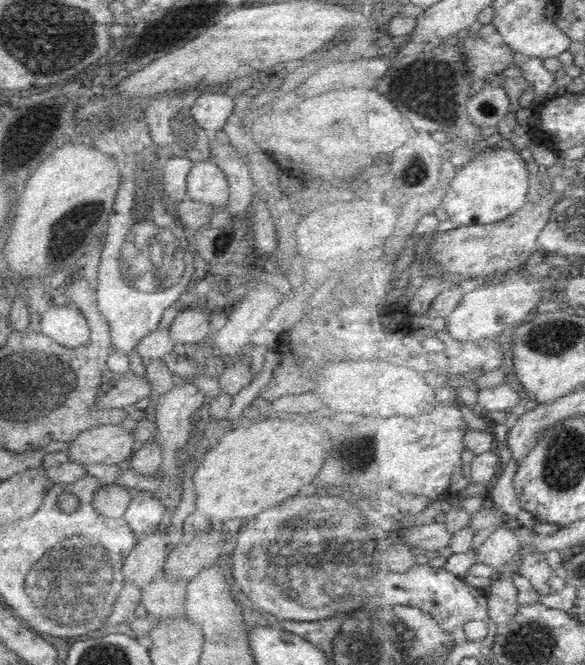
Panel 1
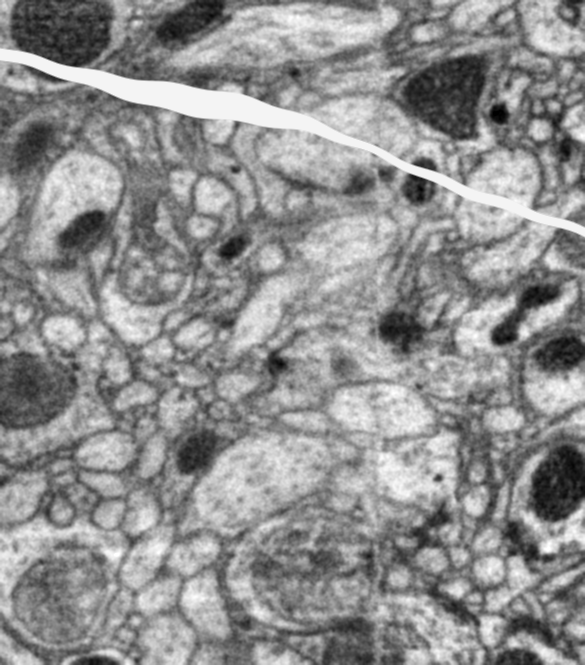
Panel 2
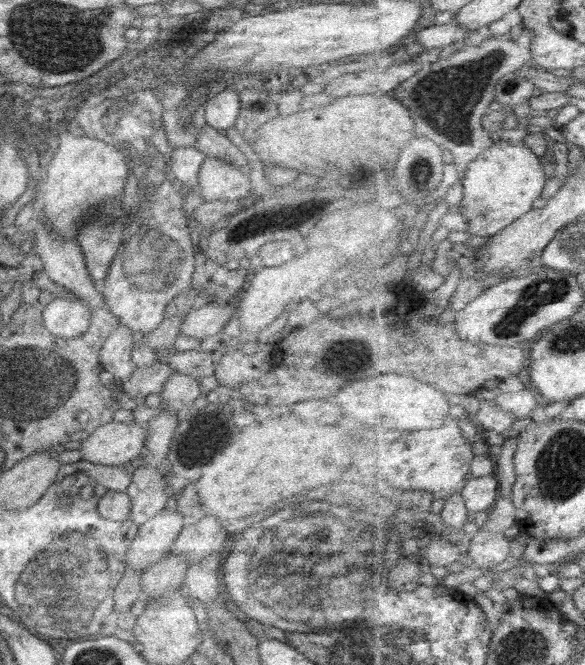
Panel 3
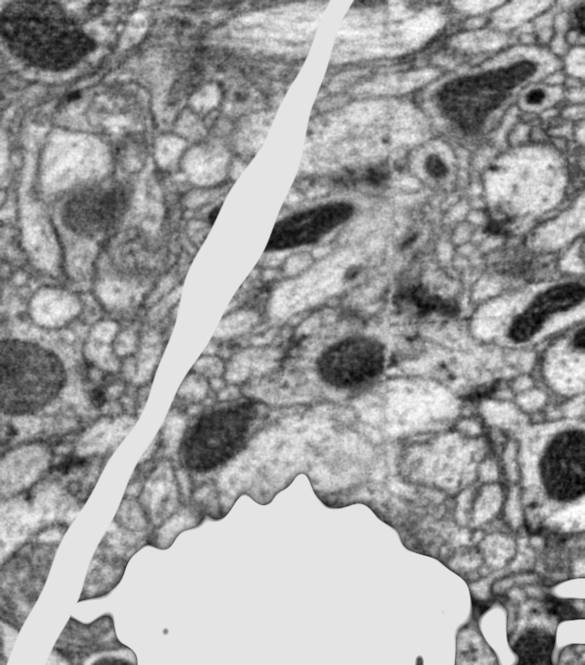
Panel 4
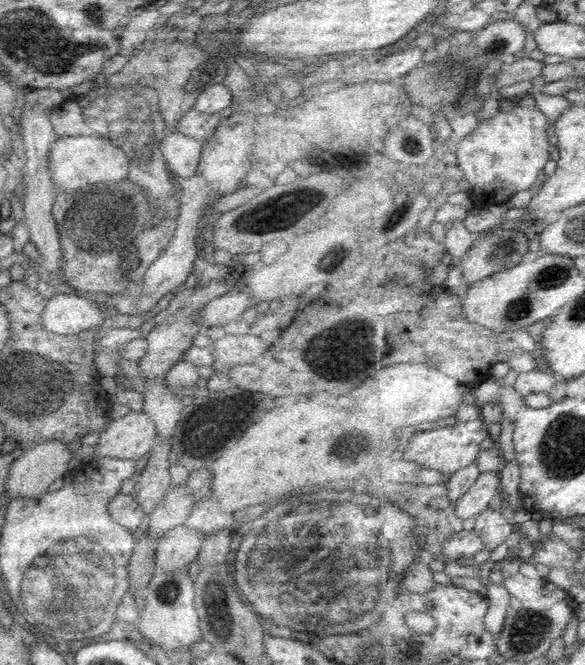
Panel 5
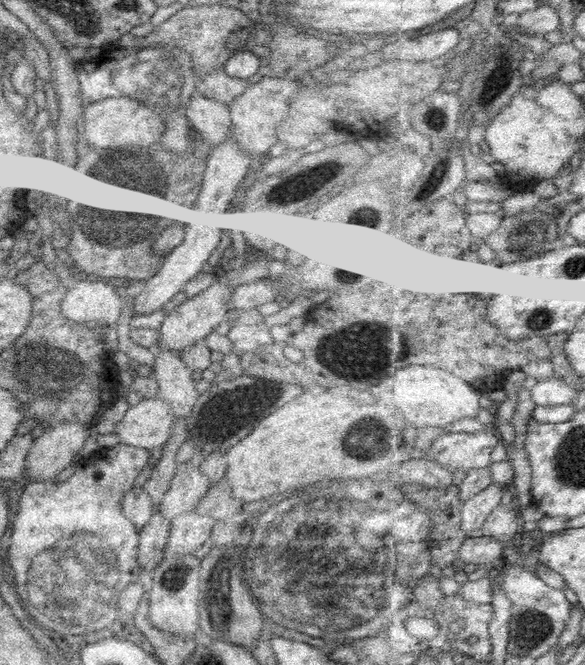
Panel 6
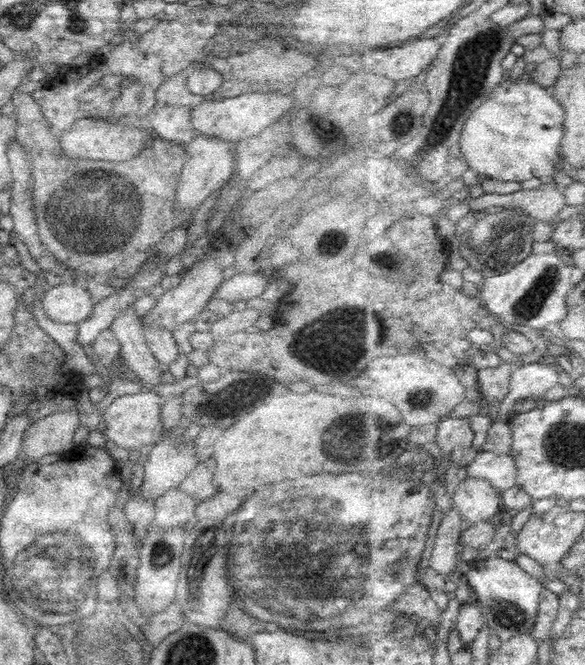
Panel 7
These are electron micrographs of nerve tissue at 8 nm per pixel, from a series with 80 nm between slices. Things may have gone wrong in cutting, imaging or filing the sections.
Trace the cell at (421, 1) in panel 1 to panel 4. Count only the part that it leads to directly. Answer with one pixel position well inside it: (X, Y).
(482, 2)

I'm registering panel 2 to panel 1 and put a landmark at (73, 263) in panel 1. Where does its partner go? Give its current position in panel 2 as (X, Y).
(76, 275)

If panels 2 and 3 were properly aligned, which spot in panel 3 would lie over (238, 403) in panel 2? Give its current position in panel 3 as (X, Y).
(240, 395)

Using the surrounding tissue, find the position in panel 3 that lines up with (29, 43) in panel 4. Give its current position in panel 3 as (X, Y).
(36, 46)

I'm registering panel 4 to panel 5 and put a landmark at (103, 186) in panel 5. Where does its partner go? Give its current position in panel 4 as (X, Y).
(94, 178)

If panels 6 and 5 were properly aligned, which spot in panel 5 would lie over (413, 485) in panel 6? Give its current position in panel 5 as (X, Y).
(403, 485)

